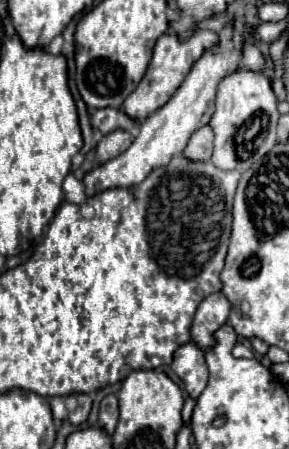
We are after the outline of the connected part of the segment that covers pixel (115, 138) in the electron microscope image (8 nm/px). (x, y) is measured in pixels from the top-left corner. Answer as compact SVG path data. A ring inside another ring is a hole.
M116 130L116 132L106 134L96 146L98 162L102 164L110 158L116 158L120 152L124 152L128 148L128 144L132 144L132 140L134 140L134 136L130 132L124 132L124 130Z

